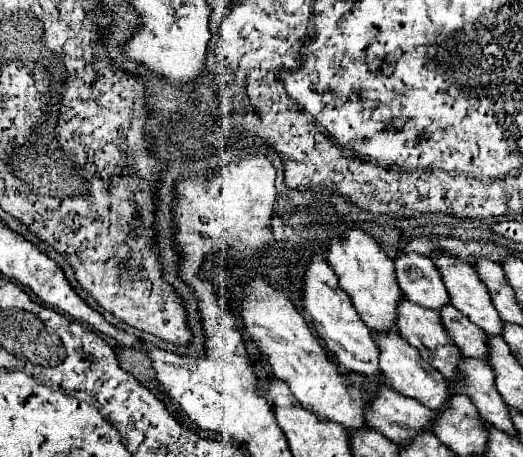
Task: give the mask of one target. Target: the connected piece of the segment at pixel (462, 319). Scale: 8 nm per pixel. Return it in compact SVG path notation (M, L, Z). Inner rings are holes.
M451 304L441 306L439 316L447 336L455 342L461 354L467 354L471 358L485 358L487 354L485 332L477 324L473 324L465 314L457 312Z

